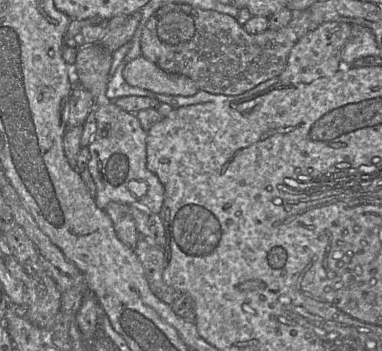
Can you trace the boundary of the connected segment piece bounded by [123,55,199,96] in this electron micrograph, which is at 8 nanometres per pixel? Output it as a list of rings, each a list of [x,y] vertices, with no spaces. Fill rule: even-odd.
[[[142,55],[125,66],[123,77],[130,86],[159,94],[193,96],[199,91],[188,77],[168,73]]]

